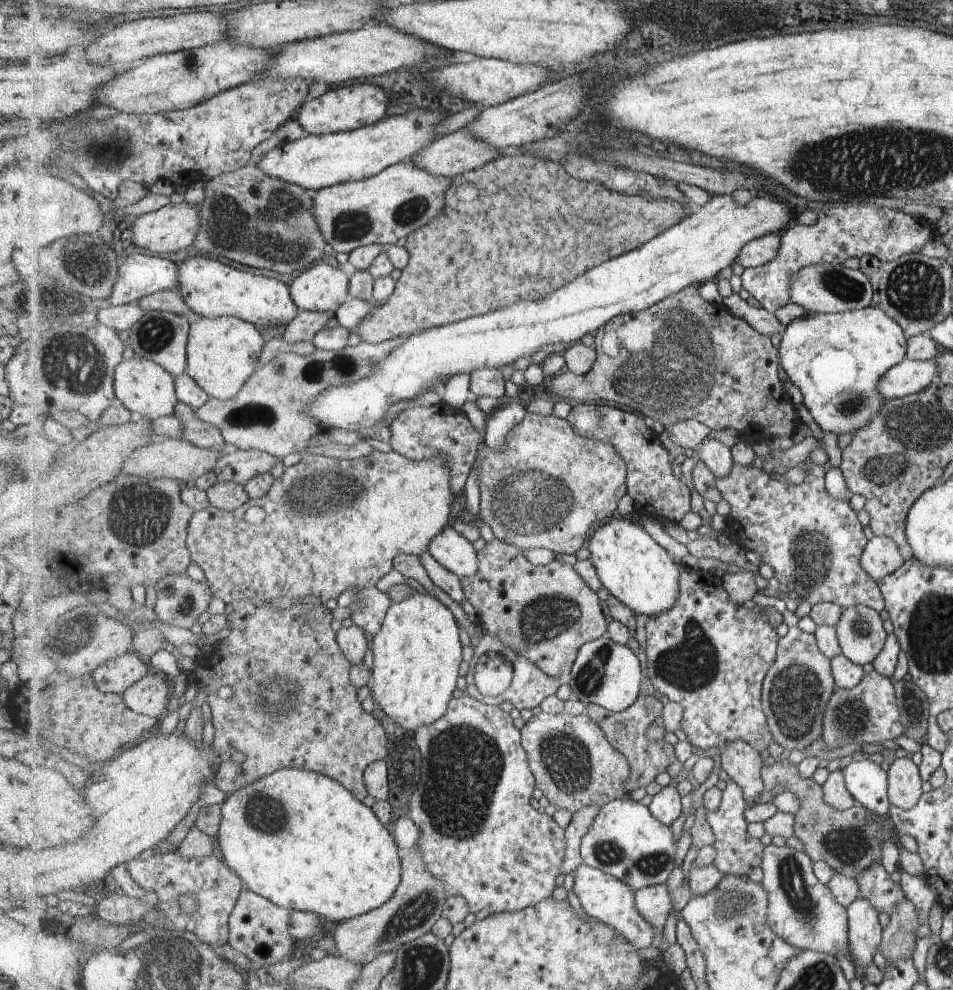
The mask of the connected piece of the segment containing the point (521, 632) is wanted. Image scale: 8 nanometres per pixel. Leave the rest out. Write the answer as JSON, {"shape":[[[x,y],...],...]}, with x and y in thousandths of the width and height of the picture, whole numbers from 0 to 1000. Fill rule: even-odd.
{"shape":[[[520,541],[502,557],[502,565],[501,580],[484,584],[484,588],[491,608],[501,616],[506,639],[524,644],[532,655],[567,673],[572,681],[596,688],[610,654],[637,640],[637,624],[629,600],[616,592],[602,571],[580,567],[574,572],[561,572],[546,553]]]}

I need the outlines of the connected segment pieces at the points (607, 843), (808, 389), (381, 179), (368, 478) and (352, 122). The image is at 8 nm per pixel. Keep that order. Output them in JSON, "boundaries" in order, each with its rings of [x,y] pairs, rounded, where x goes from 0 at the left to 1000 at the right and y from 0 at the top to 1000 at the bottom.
{"boundaries":[[[[662,805],[641,808],[635,812],[612,845],[610,861],[614,863],[612,871],[637,881],[658,891],[664,899],[679,895],[698,893],[708,875],[711,842],[706,842],[704,834],[692,830],[681,814],[675,814]]],[[[910,310],[887,316],[850,316],[825,330],[817,352],[820,368],[827,382],[843,400],[843,407],[865,436],[896,437],[910,430],[927,408],[920,388],[936,370],[949,364],[952,342],[943,328],[920,311]]],[[[429,161],[407,169],[395,178],[360,184],[333,193],[328,198],[327,212],[347,255],[363,256],[367,259],[373,253],[388,247],[400,246],[406,249],[414,247],[421,240],[427,242],[433,234],[450,227],[450,224],[466,213],[468,195],[474,188],[474,182],[475,180],[452,177]]],[[[412,455],[407,458],[392,456],[391,459],[383,462],[360,466],[342,462],[341,459],[321,460],[311,470],[298,473],[297,479],[289,484],[286,493],[278,503],[272,505],[262,503],[253,513],[246,516],[231,514],[224,510],[205,516],[199,527],[196,552],[198,558],[200,558],[200,568],[207,570],[213,577],[222,600],[231,604],[231,607],[234,606],[238,611],[255,606],[255,604],[272,604],[272,606],[278,606],[278,608],[280,606],[291,606],[291,602],[286,602],[286,600],[295,600],[295,598],[297,598],[297,602],[304,605],[305,602],[328,602],[328,600],[333,600],[333,602],[337,602],[337,608],[340,610],[347,604],[355,605],[366,594],[383,595],[384,593],[396,592],[396,588],[412,576],[413,566],[420,561],[441,562],[446,556],[449,556],[458,541],[469,532],[475,502],[477,502],[477,499],[473,495],[471,461],[467,461],[467,459],[456,461],[456,463],[446,463],[446,465],[440,465],[440,467]]],[[[374,83],[369,87],[346,91],[325,103],[320,103],[313,113],[312,121],[325,136],[343,136],[393,126],[405,119],[406,109],[408,97],[402,89]]]]}

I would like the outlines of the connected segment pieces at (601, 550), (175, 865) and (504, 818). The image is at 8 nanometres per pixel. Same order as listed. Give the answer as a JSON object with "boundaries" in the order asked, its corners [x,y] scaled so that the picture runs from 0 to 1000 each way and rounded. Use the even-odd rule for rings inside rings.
{"boundaries":[[[[659,521],[652,525],[639,523],[620,541],[617,556],[633,592],[665,619],[687,622],[706,614],[712,606],[712,570],[679,539],[671,526],[660,525]]],[[[179,861],[164,863],[156,869],[139,868],[134,873],[134,879],[140,889],[143,889],[153,900],[165,903],[167,917],[171,917],[171,921],[177,913],[182,915],[182,921],[190,919],[190,923],[184,923],[186,929],[196,927],[194,937],[170,937],[171,939],[197,939],[227,959],[241,952],[241,926],[244,918],[248,917],[249,910],[252,909],[257,893],[256,889],[234,868],[225,864],[193,868],[188,861]]],[[[488,700],[485,704],[474,705],[471,717],[465,725],[452,733],[444,733],[438,737],[435,748],[442,760],[442,785],[430,807],[430,818],[427,824],[431,825],[440,834],[442,846],[440,846],[438,854],[444,859],[444,867],[448,871],[450,881],[467,893],[469,905],[486,905],[492,913],[494,922],[501,926],[508,923],[545,921],[555,915],[563,915],[566,911],[580,905],[582,891],[589,883],[589,875],[593,871],[594,859],[596,858],[594,837],[589,836],[576,822],[568,821],[559,816],[559,800],[561,800],[561,796],[565,796],[563,789],[555,772],[553,759],[548,753],[548,738],[540,735],[536,721],[530,719],[524,712],[513,712]]]]}

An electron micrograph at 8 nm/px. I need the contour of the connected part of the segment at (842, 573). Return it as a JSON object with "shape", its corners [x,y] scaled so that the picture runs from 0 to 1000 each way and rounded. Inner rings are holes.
{"shape":[[[850,465],[845,467],[845,483],[838,489],[822,488],[809,483],[801,473],[794,474],[788,469],[779,471],[769,469],[767,479],[761,483],[752,483],[752,493],[766,510],[765,522],[769,529],[778,529],[773,533],[780,537],[780,545],[784,555],[796,558],[794,562],[803,571],[809,571],[814,583],[820,589],[834,590],[834,599],[839,600],[851,611],[859,609],[878,609],[887,614],[895,612],[912,612],[920,618],[928,615],[928,603],[916,582],[903,570],[908,553],[911,551],[910,541],[906,537],[906,529],[899,523],[899,517],[891,511],[891,505],[878,505],[866,495],[866,473]]]}

